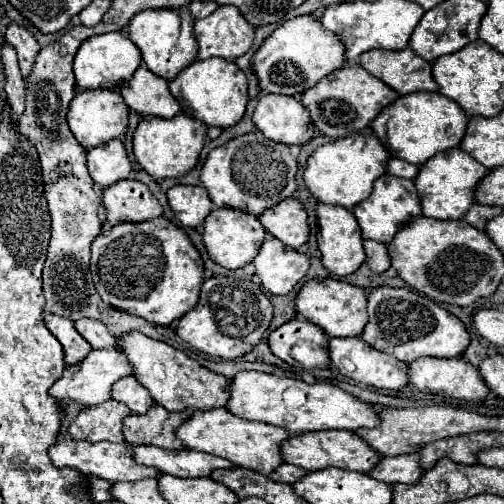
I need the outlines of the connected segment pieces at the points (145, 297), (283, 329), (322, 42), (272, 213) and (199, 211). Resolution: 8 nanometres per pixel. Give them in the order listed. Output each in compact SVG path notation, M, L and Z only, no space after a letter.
M162 216L138 224L116 224L96 236L90 272L94 288L106 304L162 326L170 326L196 306L204 282L200 252L178 226Z
M290 320L282 324L268 336L272 354L290 366L326 368L330 364L328 356L328 336L322 328L308 320Z
M296 16L292 20L282 22L258 48L252 58L252 68L260 80L260 88L272 94L286 94L286 96L300 96L324 76L340 70L346 62L344 44L340 38L326 30L320 18Z
M286 198L280 204L264 210L260 214L260 222L266 228L266 232L270 232L294 250L308 242L308 214L304 204L296 198Z
M172 186L168 190L168 202L174 212L174 218L182 222L182 226L198 228L204 218L212 212L212 202L204 186Z

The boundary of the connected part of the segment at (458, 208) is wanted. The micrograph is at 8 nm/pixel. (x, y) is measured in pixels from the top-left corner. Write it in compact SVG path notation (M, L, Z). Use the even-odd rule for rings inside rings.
M452 148L448 152L440 152L432 156L424 166L420 166L420 172L414 180L420 200L422 200L422 212L424 216L436 218L436 220L458 220L462 218L470 206L476 202L474 192L480 180L488 174L480 162L476 162L472 156L468 156L462 148Z

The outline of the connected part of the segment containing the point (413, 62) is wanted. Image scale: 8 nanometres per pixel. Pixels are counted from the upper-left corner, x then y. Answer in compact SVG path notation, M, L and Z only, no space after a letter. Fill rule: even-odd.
M410 48L396 52L368 50L360 56L360 66L398 94L412 94L416 90L438 92L438 84L432 76L432 64L416 56Z

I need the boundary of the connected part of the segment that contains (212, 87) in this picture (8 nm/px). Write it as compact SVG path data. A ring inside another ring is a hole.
M208 58L192 62L176 76L176 80L170 82L170 92L180 102L186 114L204 120L206 126L218 128L230 128L238 124L248 104L248 80L244 72L234 62L224 58Z

